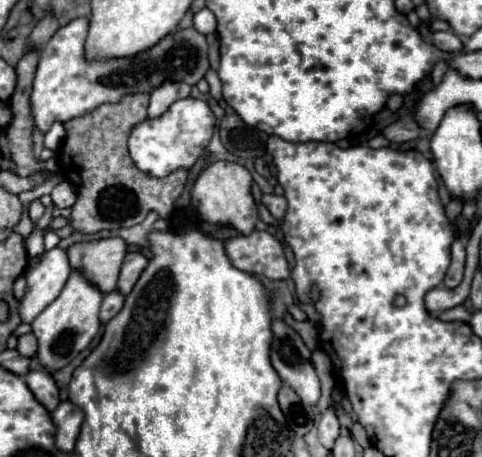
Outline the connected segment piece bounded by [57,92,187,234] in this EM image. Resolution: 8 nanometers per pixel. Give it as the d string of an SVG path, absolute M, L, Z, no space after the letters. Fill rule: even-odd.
M137 92L123 96L115 104L101 104L85 116L67 120L65 142L57 152L61 176L77 188L77 202L71 206L71 226L81 234L95 234L101 230L119 230L141 224L149 212L169 218L173 202L183 192L187 170L177 170L165 178L151 178L131 164L127 156L129 132L139 120L147 118L149 94ZM121 188L121 190L107 190Z

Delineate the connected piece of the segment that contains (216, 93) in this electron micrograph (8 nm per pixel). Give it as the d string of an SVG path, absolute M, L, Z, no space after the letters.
M210 68L205 75L205 79L207 80L210 88L210 95L216 99L217 101L223 99L222 95L222 84L219 79L218 73Z

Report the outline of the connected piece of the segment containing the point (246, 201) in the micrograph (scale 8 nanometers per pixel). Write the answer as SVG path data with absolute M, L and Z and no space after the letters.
M217 160L199 172L191 188L191 206L197 210L199 218L209 224L231 224L241 234L253 232L259 216L257 216L255 200L251 196L251 184L253 178L245 166Z

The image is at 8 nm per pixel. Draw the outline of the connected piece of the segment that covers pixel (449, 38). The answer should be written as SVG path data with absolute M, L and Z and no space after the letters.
M435 32L433 44L443 52L461 52L463 50L463 40L453 32Z

